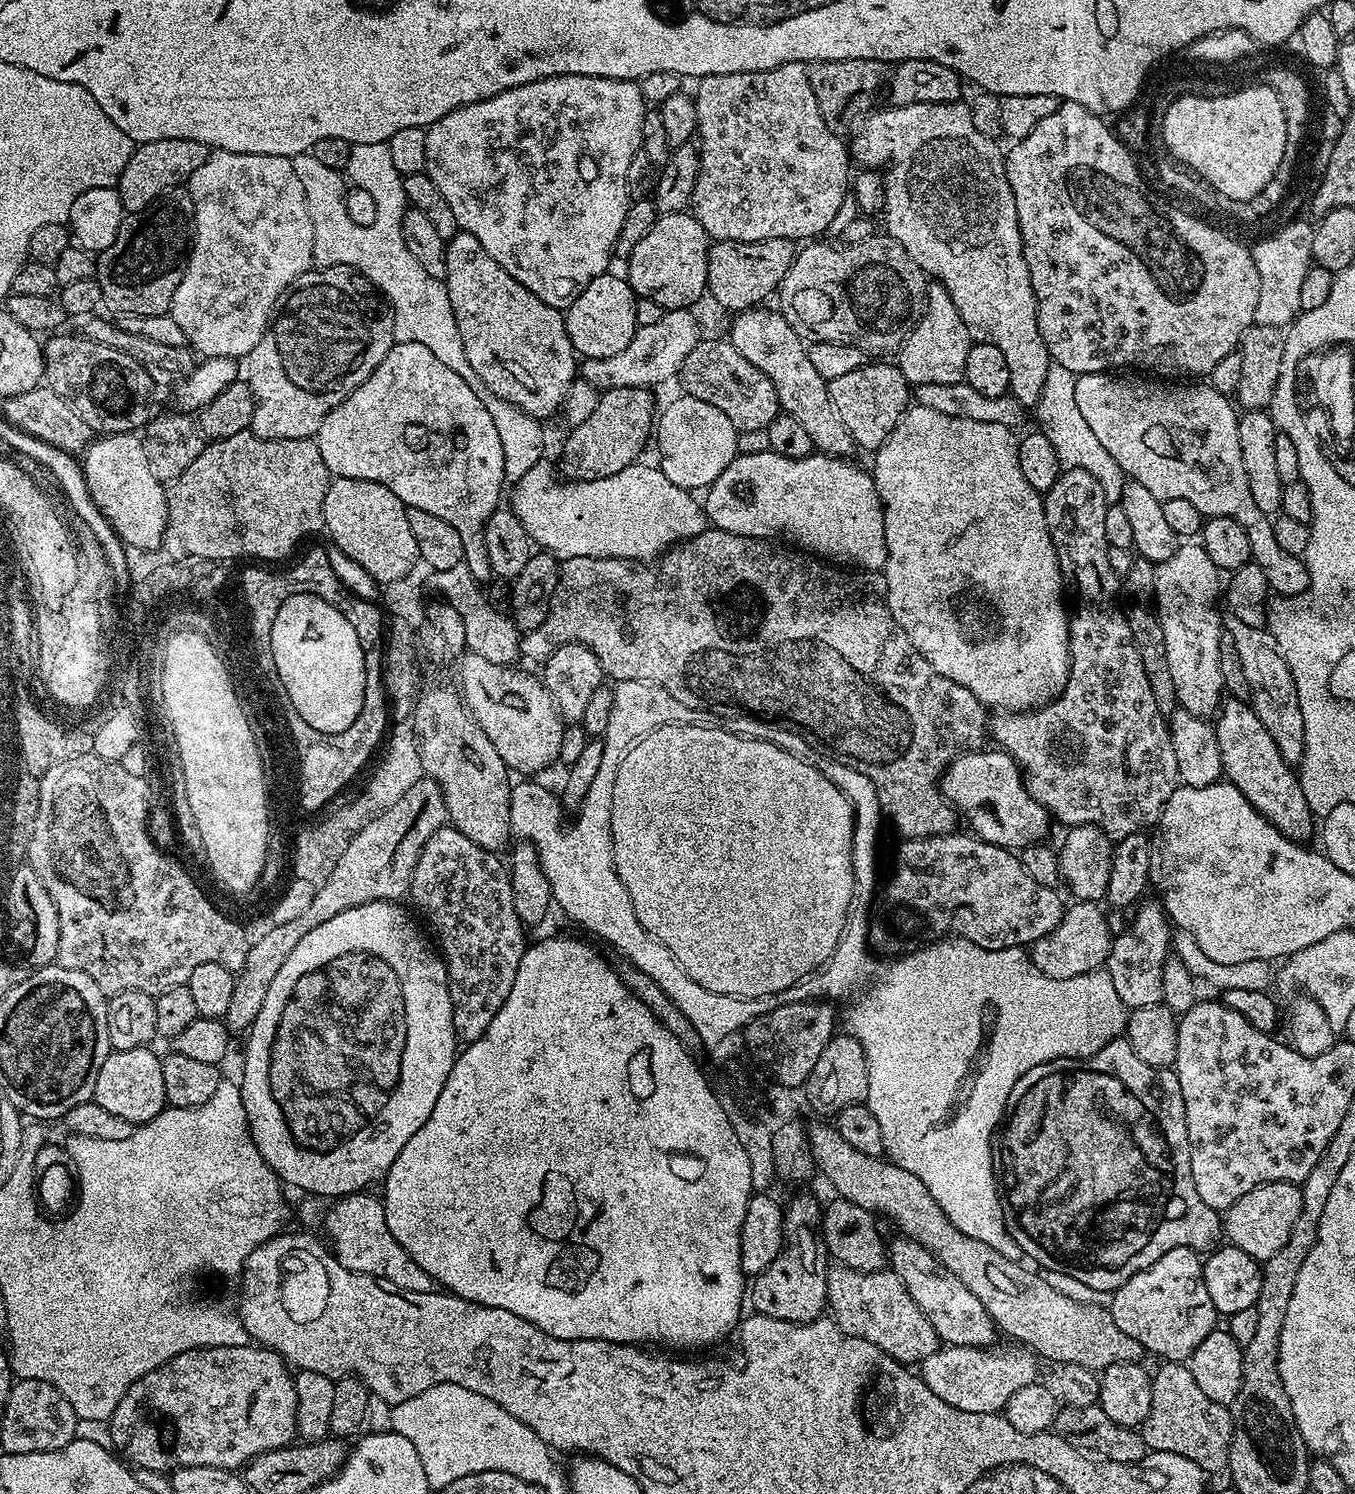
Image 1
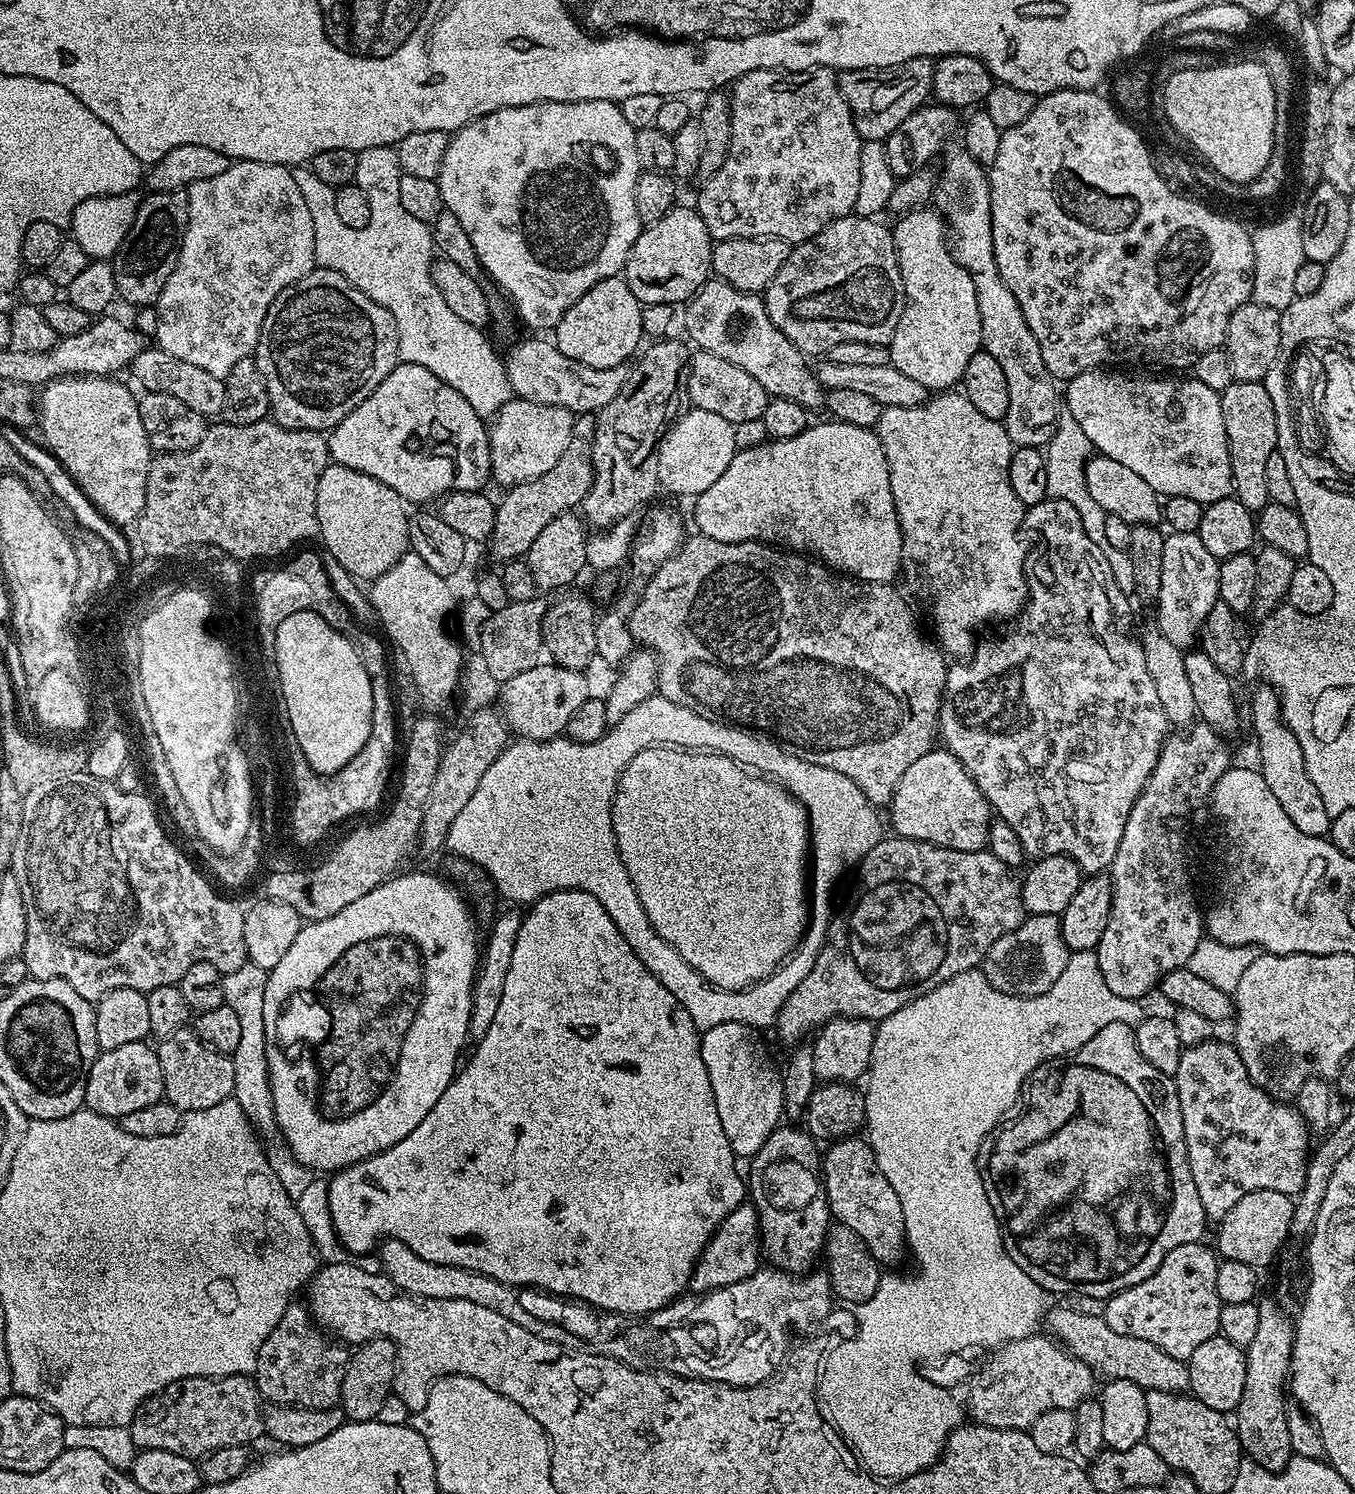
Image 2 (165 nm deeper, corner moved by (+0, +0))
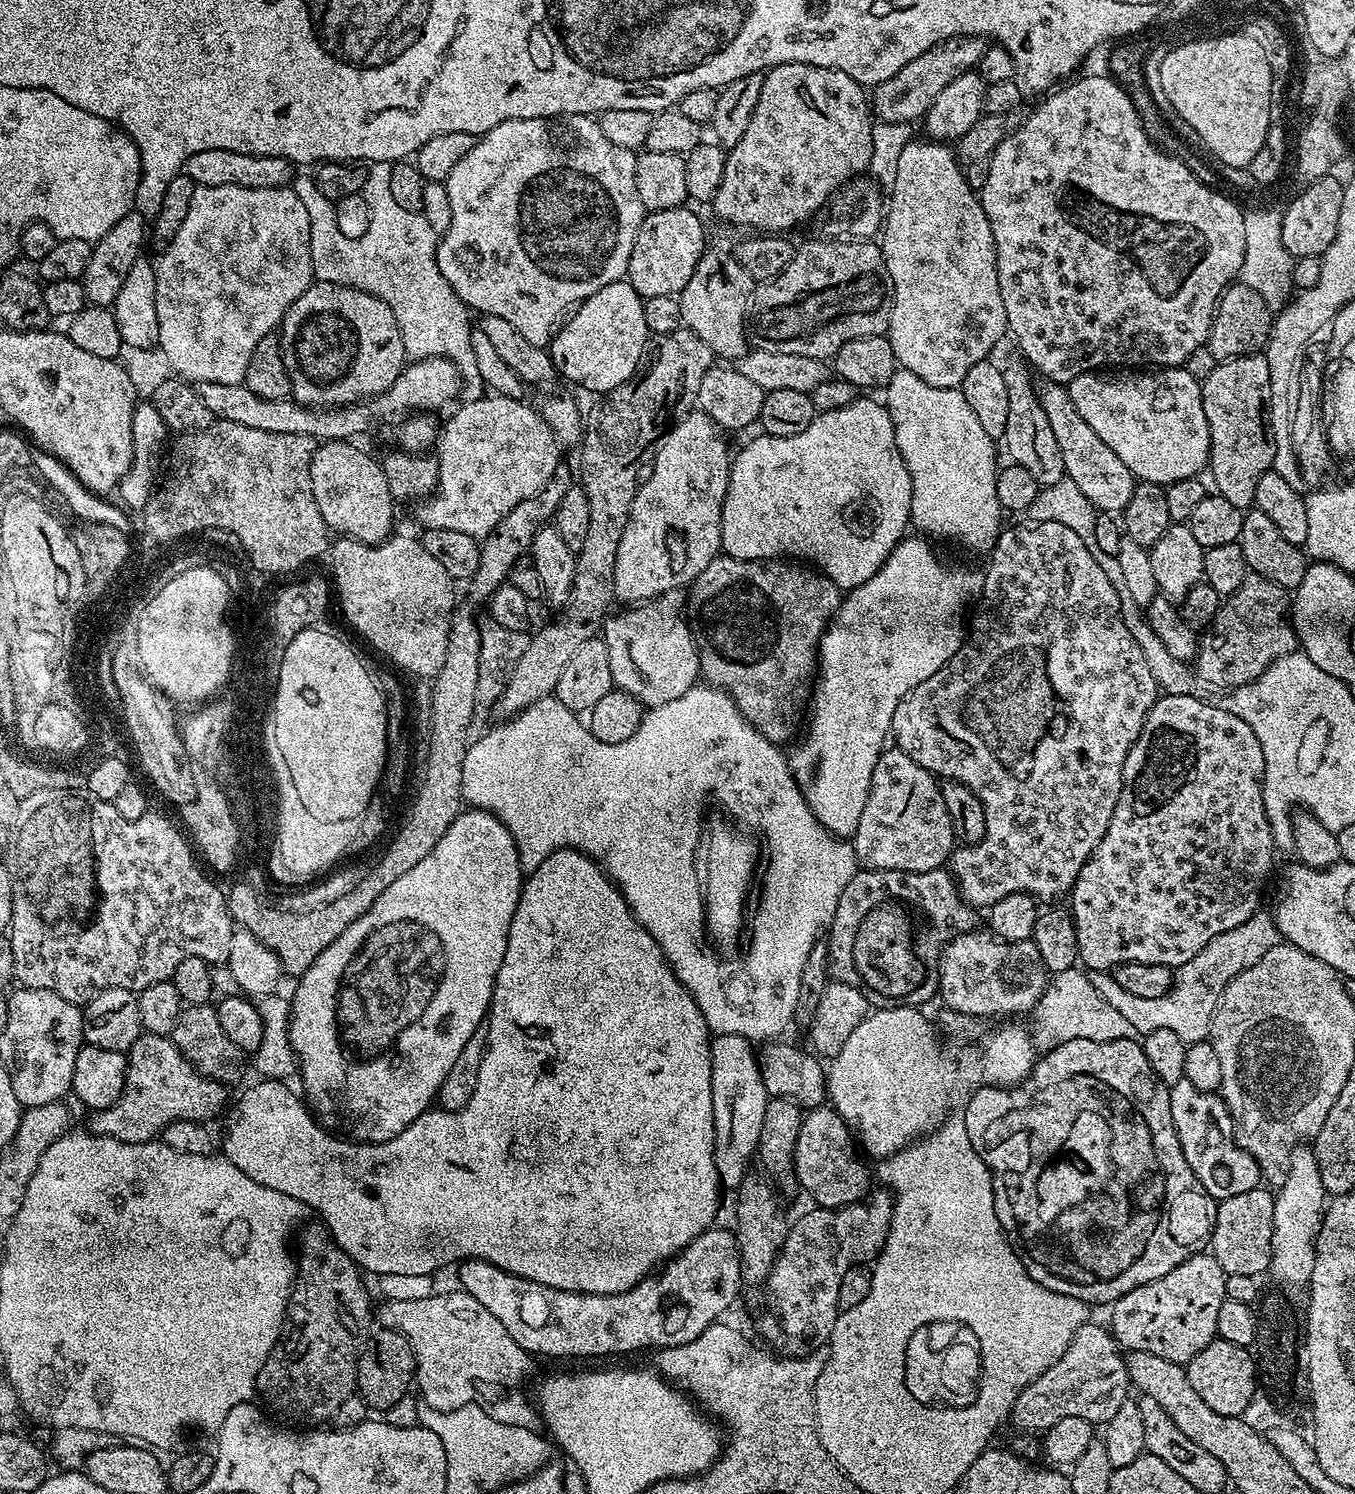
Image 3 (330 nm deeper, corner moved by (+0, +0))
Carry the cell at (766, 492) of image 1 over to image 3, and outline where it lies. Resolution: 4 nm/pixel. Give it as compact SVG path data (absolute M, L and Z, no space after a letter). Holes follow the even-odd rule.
M857 398L850 406L842 406L842 410L830 410L829 412L821 412L815 418L814 422L810 422L810 426L806 426L806 430L802 430L802 434L794 434L790 438L782 438L781 436L762 435L754 438L754 442L743 445L739 450L740 453L735 453L732 461L732 470L730 478L728 479L728 489L726 490L726 498L722 506L722 538L720 539L720 547L723 555L733 556L734 558L742 558L743 560L774 560L777 558L795 558L800 562L807 562L809 565L815 566L824 575L829 576L841 590L851 590L862 586L862 582L870 582L870 578L874 578L874 574L878 574L878 570L886 562L886 558L890 558L890 554L898 545L900 541L905 539L906 531L912 519L912 487L910 486L910 470L906 470L906 462L902 458L902 454L898 450L898 442L894 438L894 422L890 418L887 407L879 399L864 400L864 398Z

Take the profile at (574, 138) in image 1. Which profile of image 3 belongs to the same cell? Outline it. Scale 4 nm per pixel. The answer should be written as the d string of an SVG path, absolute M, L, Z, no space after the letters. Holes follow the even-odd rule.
M590 116L514 118L494 126L477 139L474 150L470 150L466 158L461 158L458 166L450 170L448 179L443 181L446 194L450 194L452 225L442 233L436 245L436 261L438 270L442 270L442 278L450 282L456 297L473 313L503 318L514 326L514 330L522 330L528 341L541 346L551 345L553 335L569 309L590 298L590 294L602 290L602 286L625 279L630 254L634 250L634 238L638 238L638 230L646 215L642 198L638 198L638 186L634 186L636 158L637 153L633 149L614 146L614 142L602 134L599 119Z

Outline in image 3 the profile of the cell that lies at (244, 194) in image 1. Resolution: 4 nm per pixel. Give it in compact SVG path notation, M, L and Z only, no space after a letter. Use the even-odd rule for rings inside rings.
M197 186L190 210L178 234L155 261L158 312L158 349L166 354L171 371L193 385L202 382L244 383L250 354L262 338L273 335L286 310L314 282L310 258L310 221L291 186Z

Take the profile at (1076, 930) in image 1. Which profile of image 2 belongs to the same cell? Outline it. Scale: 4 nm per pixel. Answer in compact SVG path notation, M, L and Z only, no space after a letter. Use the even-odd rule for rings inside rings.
M1029 915L1018 930L1002 934L994 946L984 955L982 971L984 977L1005 996L1041 996L1058 982L1058 974L1066 970L1070 953L1062 938L1059 916Z

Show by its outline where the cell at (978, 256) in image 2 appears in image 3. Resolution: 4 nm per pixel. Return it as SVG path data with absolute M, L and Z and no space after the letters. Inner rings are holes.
M1019 363L1003 365L1006 395L1010 397L1010 411L1006 413L1006 434L1002 444L1003 447L1008 447L1007 459L1011 463L1026 466L1026 470L1034 474L1037 482L1045 486L1065 477L1064 463L1058 450L1058 442L1054 439L1054 429L1050 427L1050 421L1046 418L1046 410L1042 410L1037 385L1032 385L1033 373L1027 363Z

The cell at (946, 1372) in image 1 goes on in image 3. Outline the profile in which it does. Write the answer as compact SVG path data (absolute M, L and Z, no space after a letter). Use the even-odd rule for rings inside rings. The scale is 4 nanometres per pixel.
M1087 1323L1077 1330L1062 1358L1058 1358L1050 1370L1030 1382L1022 1394L1018 1394L1010 1420L1018 1427L1037 1434L1054 1426L1054 1422L1059 1422L1061 1418L1086 1418L1086 1422L1102 1426L1114 1418L1118 1406L1122 1406L1129 1396L1130 1381L1125 1353L1108 1328Z

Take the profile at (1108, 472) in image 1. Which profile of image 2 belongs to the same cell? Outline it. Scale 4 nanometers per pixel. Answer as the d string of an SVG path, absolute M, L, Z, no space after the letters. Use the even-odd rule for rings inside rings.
M1061 411L1057 415L1055 432L1045 445L1044 453L1046 458L1046 490L1049 499L1061 499L1070 502L1078 510L1079 518L1082 520L1083 530L1090 537L1090 542L1102 551L1106 557L1106 562L1110 565L1111 574L1114 576L1118 588L1126 593L1133 593L1134 588L1134 566L1131 565L1127 551L1117 550L1109 541L1106 533L1103 532L1103 523L1107 513L1102 510L1091 497L1086 487L1085 466L1088 464L1094 449L1090 438L1082 431L1082 426L1074 420L1074 416L1067 412Z

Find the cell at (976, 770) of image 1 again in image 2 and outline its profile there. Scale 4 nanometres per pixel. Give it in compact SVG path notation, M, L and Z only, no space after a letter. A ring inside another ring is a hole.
M933 750L922 754L918 762L914 762L898 778L898 786L892 795L891 804L887 805L886 816L892 819L891 831L897 836L905 836L911 840L921 840L939 848L950 850L966 850L967 852L981 851L988 842L988 825L994 819L992 807L988 805L987 798L978 790L974 778L958 762L958 758L947 750Z

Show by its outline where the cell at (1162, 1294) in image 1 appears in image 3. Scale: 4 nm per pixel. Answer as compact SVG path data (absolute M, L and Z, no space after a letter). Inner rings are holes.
M1207 1251L1186 1258L1170 1274L1162 1274L1162 1278L1146 1282L1146 1286L1138 1286L1116 1300L1112 1336L1128 1352L1158 1354L1158 1358L1187 1366L1198 1350L1206 1350L1208 1343L1217 1339L1218 1309L1226 1299L1225 1275Z

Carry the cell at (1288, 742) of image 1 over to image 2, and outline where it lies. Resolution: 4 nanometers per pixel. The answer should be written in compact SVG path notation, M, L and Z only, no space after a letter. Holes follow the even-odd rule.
M1260 682L1252 692L1252 732L1256 735L1256 748L1260 751L1258 771L1262 778L1266 778L1270 794L1278 798L1290 822L1294 822L1302 834L1327 837L1332 817L1326 814L1326 805L1322 803L1322 794L1318 794L1318 786L1314 786L1314 782L1310 782L1310 774L1306 774L1306 758L1302 758L1298 738L1294 738L1294 732L1280 714L1280 696L1267 682Z

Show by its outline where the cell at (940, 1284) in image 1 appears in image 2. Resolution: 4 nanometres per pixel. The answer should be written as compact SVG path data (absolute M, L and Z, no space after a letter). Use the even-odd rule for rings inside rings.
M859 1135L831 1141L827 1147L828 1153L825 1151L822 1156L822 1179L831 1219L854 1230L877 1264L895 1265L892 1264L895 1260L906 1256L902 1202L898 1202L898 1194L894 1194L894 1186L886 1182L886 1174L878 1170L874 1150L867 1139Z

